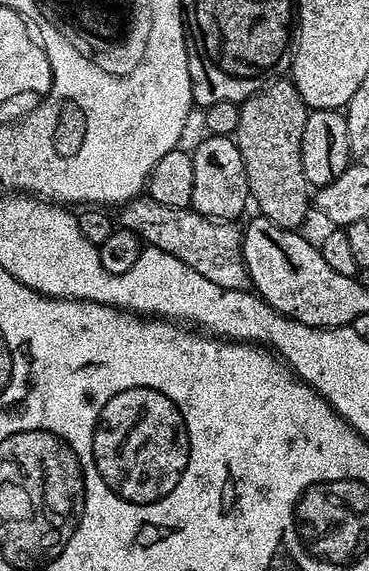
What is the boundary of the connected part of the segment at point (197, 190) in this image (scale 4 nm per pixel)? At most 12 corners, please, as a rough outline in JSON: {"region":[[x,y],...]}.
{"region":[[234,138],[196,145],[190,210],[238,220],[249,207]]}

